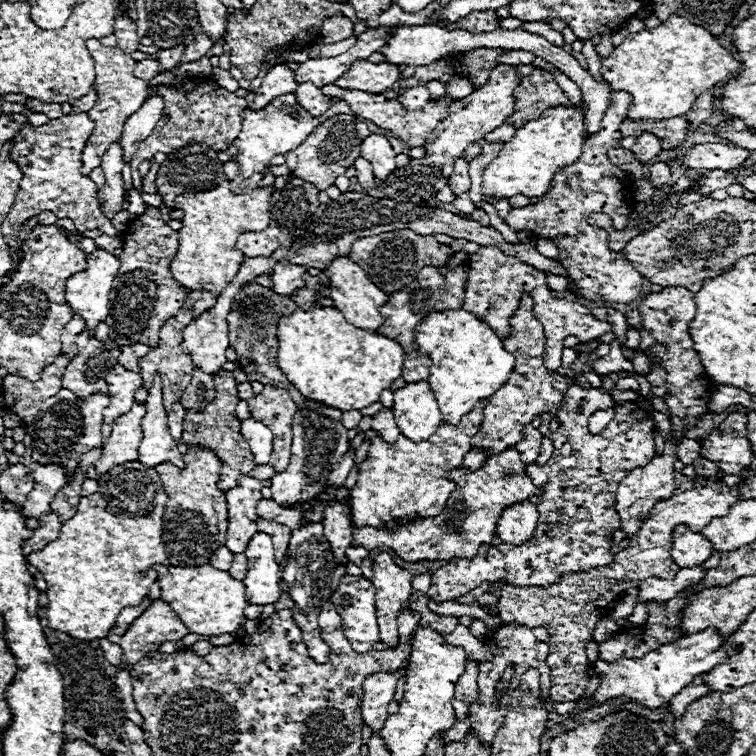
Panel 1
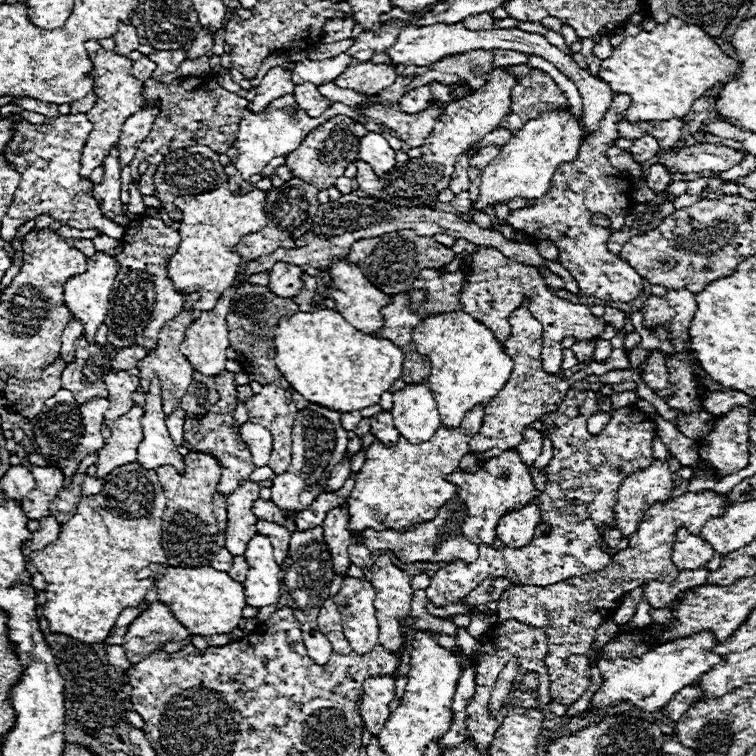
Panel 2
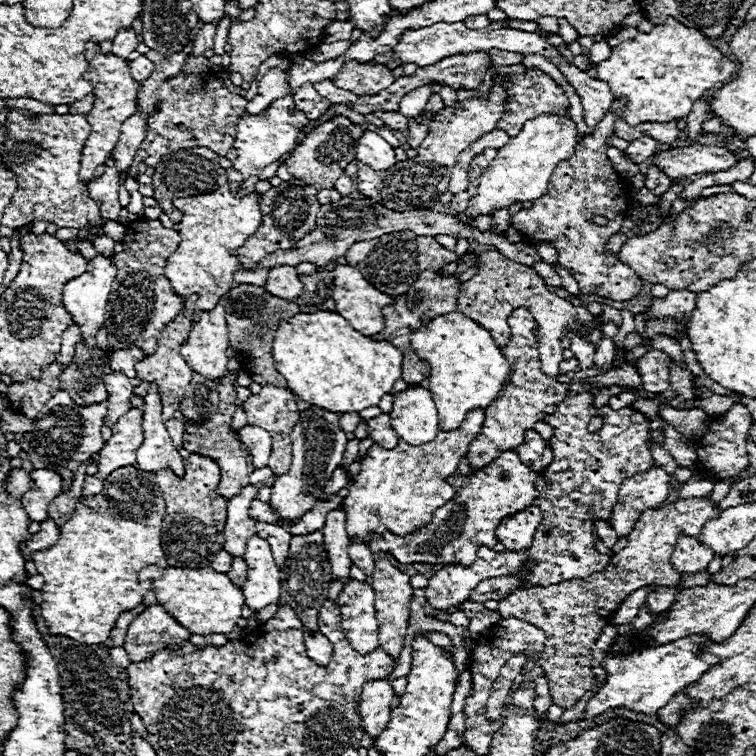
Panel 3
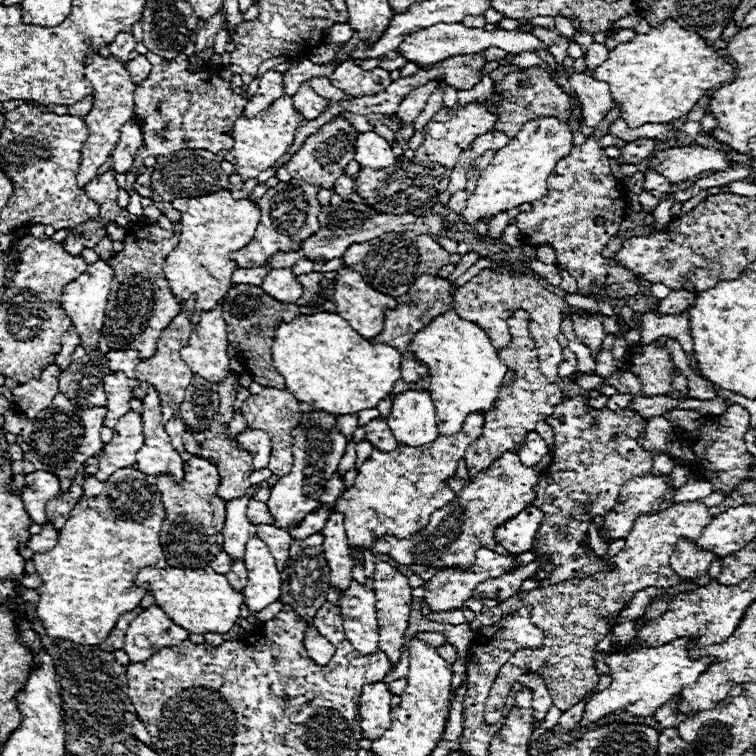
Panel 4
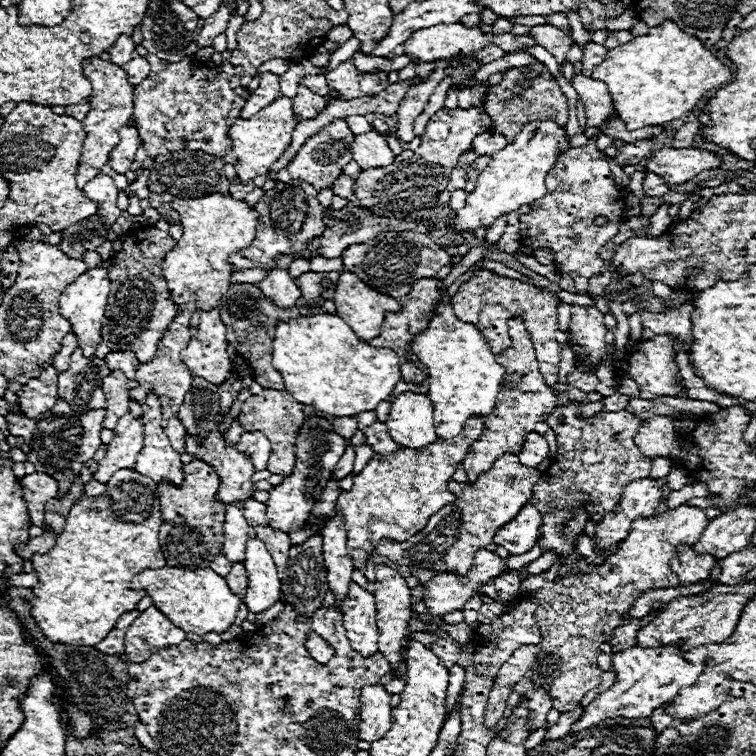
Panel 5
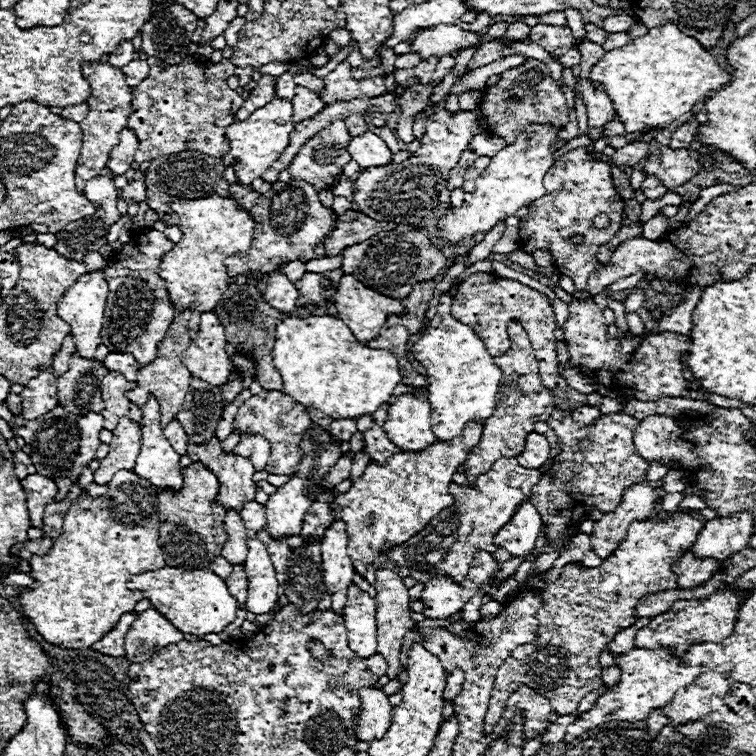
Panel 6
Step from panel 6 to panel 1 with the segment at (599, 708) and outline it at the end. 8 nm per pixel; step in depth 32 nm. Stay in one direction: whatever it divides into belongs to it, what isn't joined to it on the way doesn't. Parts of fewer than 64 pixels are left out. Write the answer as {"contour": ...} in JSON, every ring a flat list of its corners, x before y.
{"contour":[[702,630,684,638,678,638,676,642,662,644,656,650,650,650,642,658,624,658,616,662,604,662,596,660,594,666,598,672,602,672,602,684,594,692,594,702,602,704,620,696,626,696,628,700,648,708,656,710,662,704,670,702,674,694,678,694,684,686,692,684,696,676,710,672,718,664,726,664,730,654,734,652,720,652,724,638,718,636,716,630]]}

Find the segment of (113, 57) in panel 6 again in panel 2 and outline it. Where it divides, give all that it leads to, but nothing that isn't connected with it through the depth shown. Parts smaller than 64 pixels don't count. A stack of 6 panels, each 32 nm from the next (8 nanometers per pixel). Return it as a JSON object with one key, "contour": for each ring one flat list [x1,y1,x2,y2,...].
{"contour":[[120,22,114,40,116,40,116,46,114,46,116,54,128,56,130,52,134,52,138,48,138,34,136,34,136,28,132,24,122,24]]}

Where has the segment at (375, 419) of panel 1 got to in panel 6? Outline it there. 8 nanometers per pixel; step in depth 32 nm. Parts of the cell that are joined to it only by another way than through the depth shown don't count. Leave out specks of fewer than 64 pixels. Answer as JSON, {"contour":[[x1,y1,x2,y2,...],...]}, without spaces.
{"contour":[[372,426,364,432,364,450,370,456,370,462,384,464,386,458,398,452,398,448,388,440,386,432,380,426]]}

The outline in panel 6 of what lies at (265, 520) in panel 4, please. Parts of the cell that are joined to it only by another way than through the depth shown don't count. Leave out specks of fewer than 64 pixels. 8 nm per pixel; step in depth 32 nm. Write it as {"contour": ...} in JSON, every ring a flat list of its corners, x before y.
{"contour":[[250,502,246,504,246,508,242,510,240,514,242,522,246,524,246,528,250,530,260,530,266,526,266,514,264,514,264,504,258,504,258,502]]}

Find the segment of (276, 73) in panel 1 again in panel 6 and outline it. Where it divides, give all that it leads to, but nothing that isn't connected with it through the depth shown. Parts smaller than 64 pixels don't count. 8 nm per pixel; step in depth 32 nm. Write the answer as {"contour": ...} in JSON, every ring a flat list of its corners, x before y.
{"contour":[[264,74,264,76,256,82,256,88,250,90,248,98,244,100,242,108,236,112,234,120,246,120,246,116,250,116,250,112,254,112,256,108,266,106,270,100,274,100,274,96,276,96,276,90,274,90,274,76]]}

